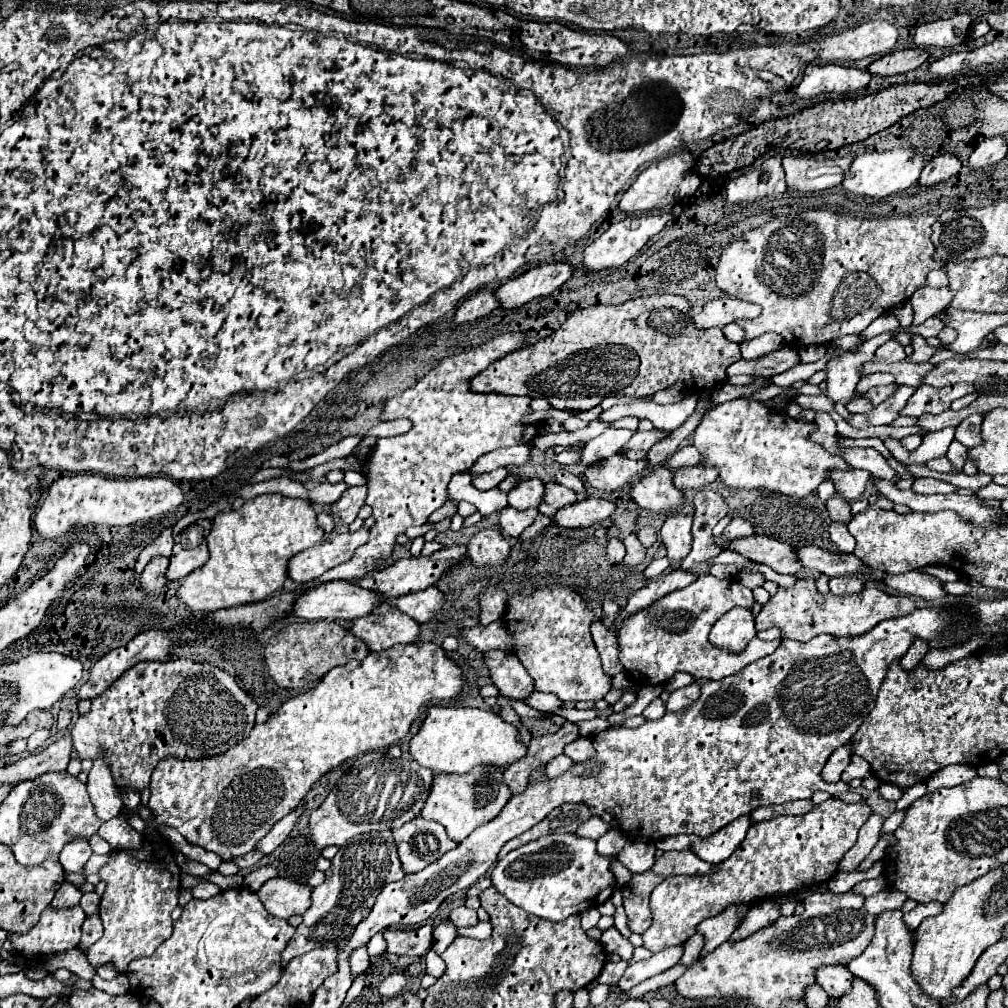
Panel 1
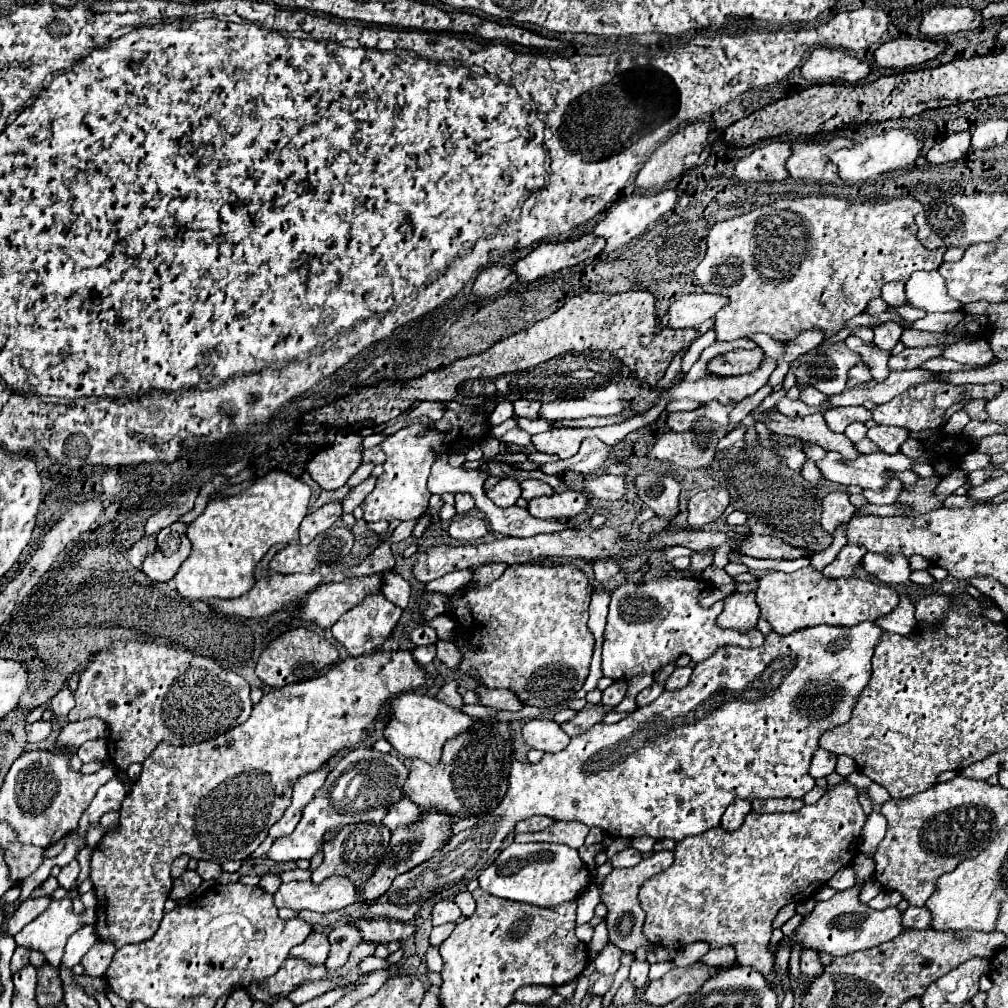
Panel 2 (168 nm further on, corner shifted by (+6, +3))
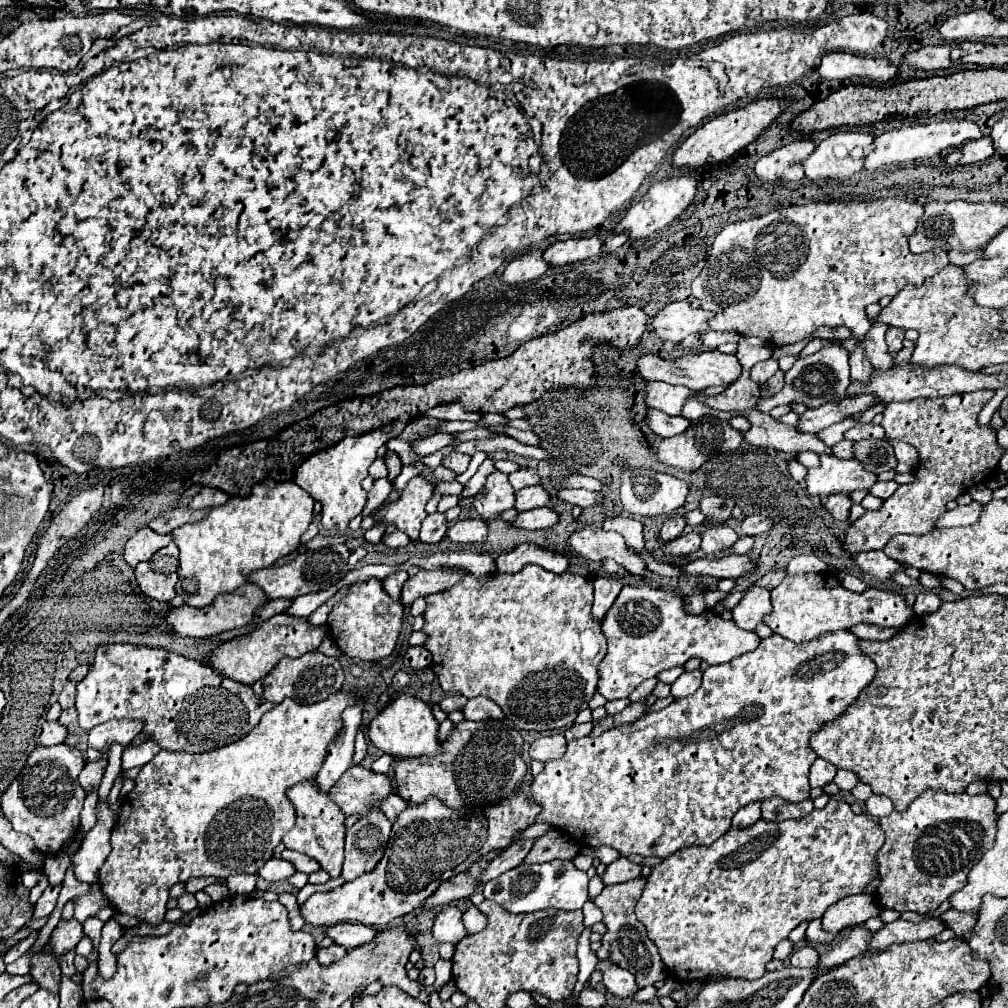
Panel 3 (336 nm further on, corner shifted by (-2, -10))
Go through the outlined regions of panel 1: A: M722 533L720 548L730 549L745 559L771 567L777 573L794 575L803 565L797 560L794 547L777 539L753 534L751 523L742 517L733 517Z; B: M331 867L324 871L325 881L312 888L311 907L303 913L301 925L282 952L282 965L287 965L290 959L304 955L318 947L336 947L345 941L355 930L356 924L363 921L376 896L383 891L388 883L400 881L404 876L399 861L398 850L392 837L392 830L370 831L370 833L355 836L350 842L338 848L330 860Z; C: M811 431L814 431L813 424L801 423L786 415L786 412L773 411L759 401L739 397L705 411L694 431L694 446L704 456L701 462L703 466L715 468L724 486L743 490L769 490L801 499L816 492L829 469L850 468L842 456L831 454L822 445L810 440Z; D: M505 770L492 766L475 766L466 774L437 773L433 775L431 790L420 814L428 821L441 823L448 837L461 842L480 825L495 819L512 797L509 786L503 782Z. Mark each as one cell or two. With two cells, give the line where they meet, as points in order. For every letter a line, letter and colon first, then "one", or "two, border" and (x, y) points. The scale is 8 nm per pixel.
A: two, border (752, 534), (737, 538), (723, 541)
B: one
C: one
D: one

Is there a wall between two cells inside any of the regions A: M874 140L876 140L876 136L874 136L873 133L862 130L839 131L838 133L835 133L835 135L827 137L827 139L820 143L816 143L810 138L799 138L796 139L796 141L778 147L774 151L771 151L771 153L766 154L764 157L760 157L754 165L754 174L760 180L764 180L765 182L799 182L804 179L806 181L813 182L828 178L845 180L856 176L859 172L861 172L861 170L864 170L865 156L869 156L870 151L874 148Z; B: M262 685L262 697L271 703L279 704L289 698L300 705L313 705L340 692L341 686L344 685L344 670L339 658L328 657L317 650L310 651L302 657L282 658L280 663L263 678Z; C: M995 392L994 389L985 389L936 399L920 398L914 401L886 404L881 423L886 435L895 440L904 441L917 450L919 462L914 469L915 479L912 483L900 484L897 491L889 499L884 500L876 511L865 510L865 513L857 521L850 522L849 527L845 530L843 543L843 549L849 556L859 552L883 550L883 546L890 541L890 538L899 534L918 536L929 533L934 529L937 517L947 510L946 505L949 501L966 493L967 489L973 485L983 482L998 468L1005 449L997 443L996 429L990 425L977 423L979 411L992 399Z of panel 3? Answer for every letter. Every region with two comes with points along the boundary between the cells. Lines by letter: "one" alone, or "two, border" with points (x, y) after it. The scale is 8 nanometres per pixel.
A: two, border (817, 143), (801, 162), (805, 178)
B: one
C: one

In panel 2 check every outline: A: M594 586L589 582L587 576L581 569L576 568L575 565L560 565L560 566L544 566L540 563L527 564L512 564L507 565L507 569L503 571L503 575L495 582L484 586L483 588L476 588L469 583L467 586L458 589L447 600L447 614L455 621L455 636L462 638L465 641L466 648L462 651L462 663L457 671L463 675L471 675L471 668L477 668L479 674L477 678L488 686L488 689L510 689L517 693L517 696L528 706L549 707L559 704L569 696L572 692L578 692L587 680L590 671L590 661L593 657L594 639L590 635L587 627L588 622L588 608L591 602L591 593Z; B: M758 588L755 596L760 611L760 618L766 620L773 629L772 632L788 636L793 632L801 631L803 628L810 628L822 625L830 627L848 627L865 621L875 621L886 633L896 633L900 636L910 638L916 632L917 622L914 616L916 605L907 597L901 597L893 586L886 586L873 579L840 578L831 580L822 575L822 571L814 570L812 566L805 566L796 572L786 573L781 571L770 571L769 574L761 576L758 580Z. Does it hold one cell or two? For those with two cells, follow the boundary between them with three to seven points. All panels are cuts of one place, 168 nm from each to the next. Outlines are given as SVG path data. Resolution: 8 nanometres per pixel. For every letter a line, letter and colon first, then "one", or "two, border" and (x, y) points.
A: one
B: two, border (900, 598), (891, 611), (873, 620)

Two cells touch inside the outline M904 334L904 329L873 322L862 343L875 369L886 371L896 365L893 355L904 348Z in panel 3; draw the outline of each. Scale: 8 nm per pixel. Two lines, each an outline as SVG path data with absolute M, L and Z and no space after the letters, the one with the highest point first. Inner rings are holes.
M873 322L871 329L862 341L872 366L880 371L886 371L886 369L896 365L894 356L890 354L888 345L885 342L887 328L889 327L885 324Z
M887 328L885 334L885 342L888 345L890 354L894 355L904 348L903 341L906 339L904 337L905 330L901 328Z

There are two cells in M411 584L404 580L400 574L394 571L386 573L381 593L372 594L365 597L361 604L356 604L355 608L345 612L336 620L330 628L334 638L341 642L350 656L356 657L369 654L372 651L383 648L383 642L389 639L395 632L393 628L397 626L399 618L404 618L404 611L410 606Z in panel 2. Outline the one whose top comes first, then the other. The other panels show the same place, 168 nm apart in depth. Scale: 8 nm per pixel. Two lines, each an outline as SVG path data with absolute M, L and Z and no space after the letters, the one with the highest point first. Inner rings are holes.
M394 571L386 573L381 593L385 595L386 600L403 610L410 606L411 584Z
M377 593L365 597L361 604L356 604L355 608L342 614L330 630L334 638L346 648L349 655L356 657L383 648L385 645L381 644L389 642L390 637L395 634L393 628L397 626L399 618L404 618L404 616L403 609L390 603L390 600L386 600L383 593Z

